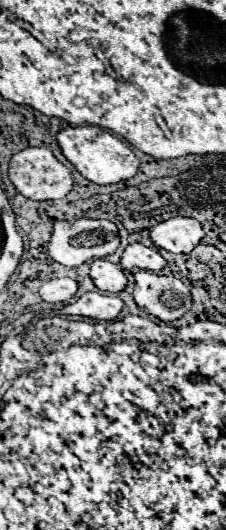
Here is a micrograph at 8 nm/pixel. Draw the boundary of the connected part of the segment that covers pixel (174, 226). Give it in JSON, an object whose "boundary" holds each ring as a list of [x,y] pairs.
{"boundary":[[[173,217],[151,229],[151,241],[171,253],[191,253],[201,239],[201,223],[191,217]]]}

